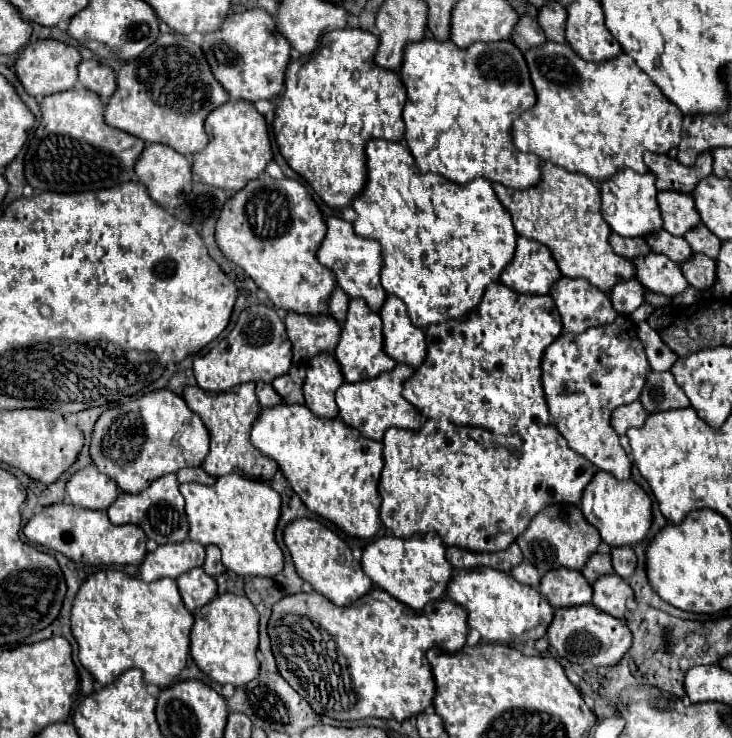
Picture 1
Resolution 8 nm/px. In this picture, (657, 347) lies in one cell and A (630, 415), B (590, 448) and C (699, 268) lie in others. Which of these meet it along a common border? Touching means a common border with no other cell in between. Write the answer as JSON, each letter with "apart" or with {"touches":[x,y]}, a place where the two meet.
{"A":"apart","B":{"touches":[644,347]},"C":"apart"}

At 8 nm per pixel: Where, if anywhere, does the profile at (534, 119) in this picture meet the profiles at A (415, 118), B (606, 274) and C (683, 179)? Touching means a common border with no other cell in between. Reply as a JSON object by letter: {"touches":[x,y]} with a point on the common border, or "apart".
{"A":{"touches":[525,111]},"B":{"touches":[569,171]},"C":{"touches":[650,151]}}

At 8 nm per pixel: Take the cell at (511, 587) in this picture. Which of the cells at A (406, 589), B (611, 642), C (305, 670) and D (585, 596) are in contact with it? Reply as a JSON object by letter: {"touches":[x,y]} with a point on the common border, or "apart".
{"A":{"touches":[448,583]},"B":{"touches":[549,623]},"C":{"touches":[461,608]},"D":{"touches":[546,599]}}

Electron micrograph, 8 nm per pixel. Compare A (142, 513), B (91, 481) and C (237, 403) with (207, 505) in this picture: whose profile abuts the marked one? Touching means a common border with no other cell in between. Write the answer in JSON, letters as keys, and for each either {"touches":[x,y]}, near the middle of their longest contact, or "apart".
{"A":{"touches":[184,510]},"B":"apart","C":{"touches":[244,477]}}

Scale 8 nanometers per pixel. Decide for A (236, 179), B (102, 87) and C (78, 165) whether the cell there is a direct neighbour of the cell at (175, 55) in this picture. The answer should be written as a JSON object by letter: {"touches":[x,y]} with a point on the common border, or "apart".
{"A":{"touches":[205,129]},"B":{"touches":[116,87]},"C":{"touches":[121,129]}}

